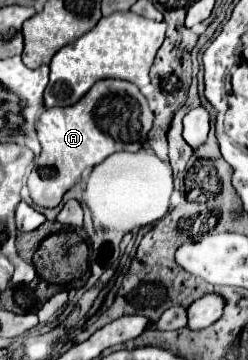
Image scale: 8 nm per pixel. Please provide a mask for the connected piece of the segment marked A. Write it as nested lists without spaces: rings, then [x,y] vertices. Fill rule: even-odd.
[[[102,79],[94,83],[94,89],[90,89],[76,105],[46,109],[36,125],[38,141],[42,145],[36,165],[52,167],[56,171],[54,175],[36,175],[38,179],[28,179],[32,201],[38,207],[56,207],[64,193],[80,179],[84,169],[92,169],[116,151],[138,151],[146,141],[152,119],[154,113],[150,111],[146,97],[136,85],[122,79]]]

